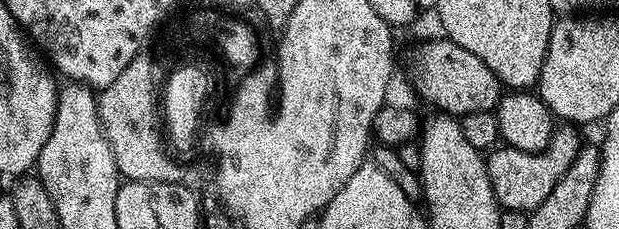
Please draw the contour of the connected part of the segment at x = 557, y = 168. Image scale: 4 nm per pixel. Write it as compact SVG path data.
M564 124L553 133L548 146L542 152L522 152L513 146L501 145L487 155L488 175L494 188L494 196L506 210L522 210L531 212L554 192L554 184L562 180L566 168L574 164L582 145L582 139L576 135L577 127Z

